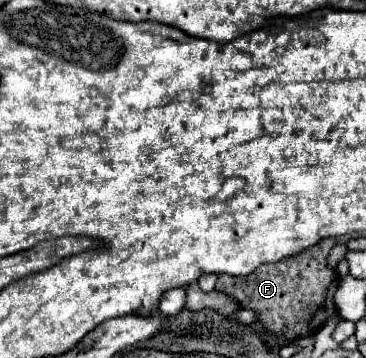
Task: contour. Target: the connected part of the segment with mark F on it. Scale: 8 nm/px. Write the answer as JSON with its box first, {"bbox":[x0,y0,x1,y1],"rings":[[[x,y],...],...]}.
{"bbox":[216,239,338,339],"rings":[[[334,239],[318,241],[316,245],[304,249],[298,255],[286,257],[272,265],[260,265],[248,277],[228,277],[218,275],[216,289],[234,297],[246,309],[254,309],[260,315],[260,323],[266,331],[276,335],[284,335],[286,339],[304,337],[314,333],[328,317],[336,313],[334,307],[334,291],[338,287],[338,279],[334,271],[326,267],[326,255],[334,247]]]}

